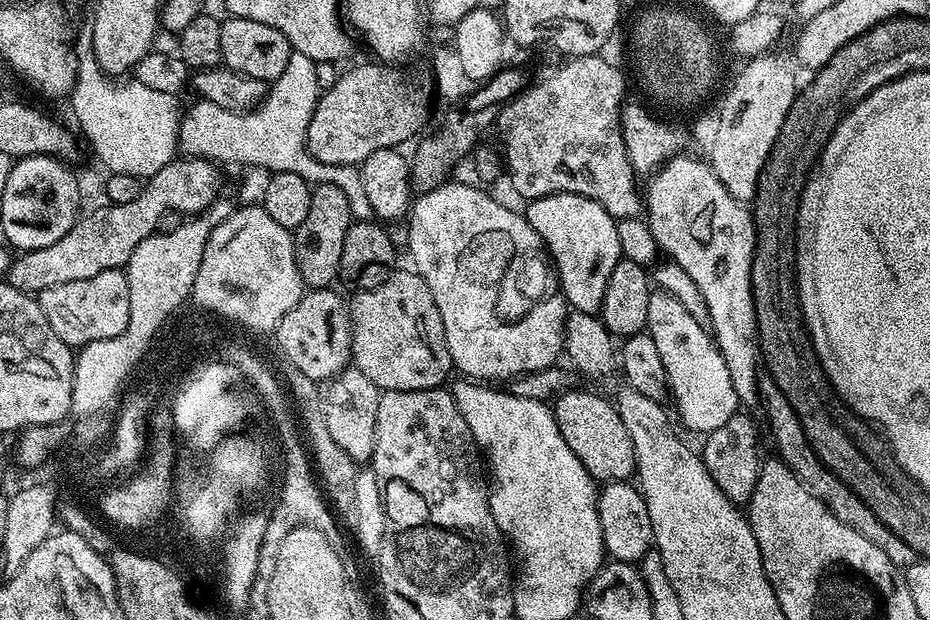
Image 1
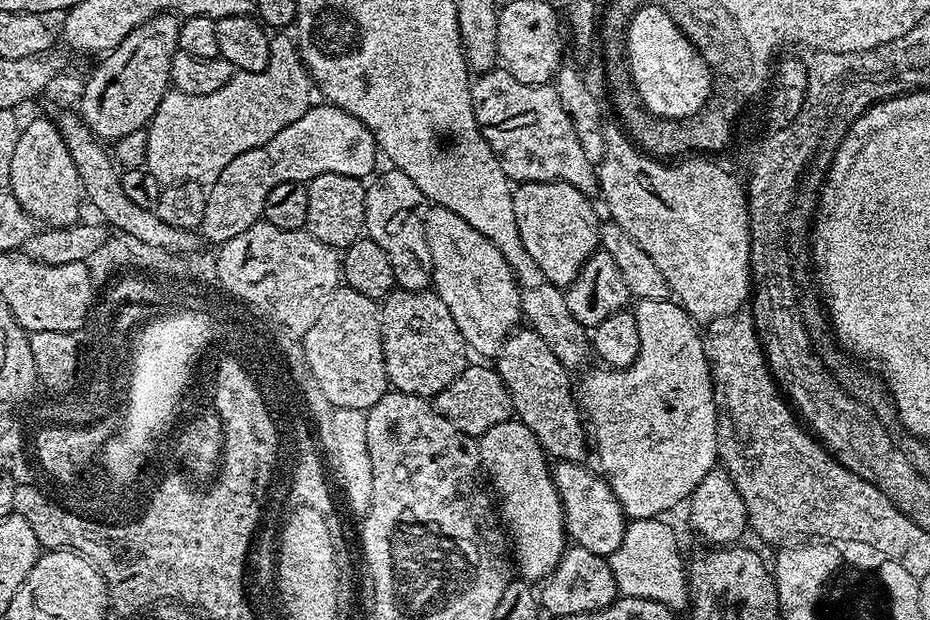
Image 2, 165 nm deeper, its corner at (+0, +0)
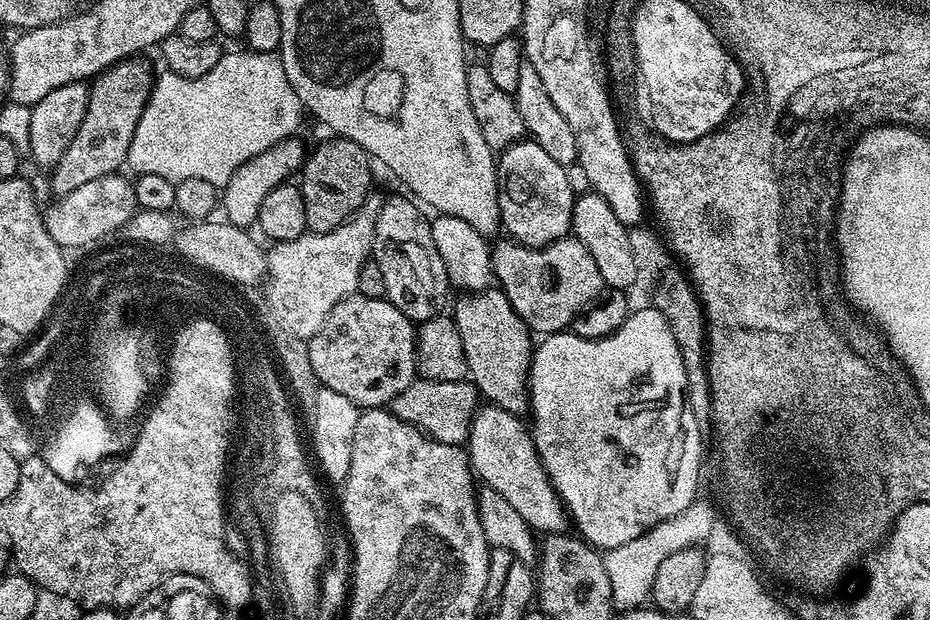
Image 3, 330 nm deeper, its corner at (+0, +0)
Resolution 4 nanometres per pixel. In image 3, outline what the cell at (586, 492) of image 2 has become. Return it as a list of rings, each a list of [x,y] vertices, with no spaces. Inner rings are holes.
[[[485,403],[477,408],[466,441],[475,479],[481,485],[498,490],[498,494],[502,494],[502,498],[522,514],[528,527],[537,533],[567,533],[570,528],[568,509],[542,466],[529,425],[520,420],[523,419],[517,413],[502,410],[497,404]]]

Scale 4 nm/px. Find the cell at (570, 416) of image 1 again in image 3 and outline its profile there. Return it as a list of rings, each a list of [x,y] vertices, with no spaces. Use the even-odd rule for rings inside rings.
[[[489,286],[483,292],[470,292],[461,297],[456,304],[454,319],[458,334],[462,334],[462,350],[466,350],[468,376],[476,385],[476,391],[487,403],[497,404],[502,410],[527,413],[533,333],[528,331],[522,318],[518,318],[514,306],[510,306],[510,298],[506,298],[499,287]]]

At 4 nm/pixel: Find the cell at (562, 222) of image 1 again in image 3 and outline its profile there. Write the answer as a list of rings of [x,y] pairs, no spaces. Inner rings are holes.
[[[521,138],[499,153],[496,165],[498,178],[498,206],[503,231],[517,244],[528,248],[544,248],[550,242],[563,240],[572,230],[572,202],[574,199],[570,184],[567,181],[565,165],[554,162],[542,146],[538,146],[531,138]]]

